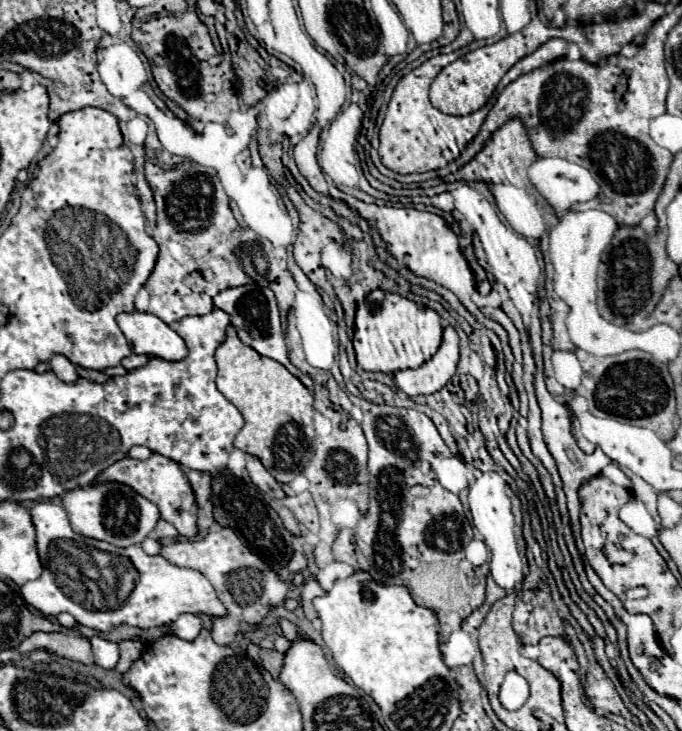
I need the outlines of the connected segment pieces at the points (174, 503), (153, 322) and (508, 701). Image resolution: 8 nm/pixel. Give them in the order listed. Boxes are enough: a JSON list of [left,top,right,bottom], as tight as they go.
[[94,454,196,538],[116,312,188,362],[500,672,528,710]]

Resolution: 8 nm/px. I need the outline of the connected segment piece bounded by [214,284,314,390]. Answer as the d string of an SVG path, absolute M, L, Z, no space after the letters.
M248 284L248 286L238 286L238 288L228 288L222 290L216 298L214 298L214 306L228 312L230 314L230 322L238 332L238 338L254 348L260 356L272 358L276 362L280 362L282 366L288 368L290 374L294 374L308 390L314 390L314 382L310 376L304 376L296 366L290 364L288 360L288 348L286 348L286 340L284 340L284 332L280 328L280 318L278 318L278 308L274 302L274 294L268 288L260 288L256 284Z

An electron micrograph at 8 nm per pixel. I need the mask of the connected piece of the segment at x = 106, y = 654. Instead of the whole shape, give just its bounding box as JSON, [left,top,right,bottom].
[94,636,118,664]

